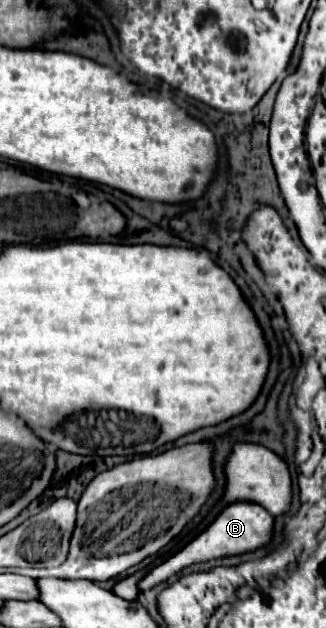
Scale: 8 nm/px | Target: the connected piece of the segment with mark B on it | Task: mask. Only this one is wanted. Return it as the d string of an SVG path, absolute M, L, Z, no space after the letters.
M246 500L232 502L212 520L212 524L206 530L202 530L180 552L176 552L166 562L162 562L154 570L150 570L140 580L140 592L154 588L156 584L168 580L172 574L176 574L178 570L182 570L182 568L186 568L190 564L212 560L212 558L220 558L220 556L230 556L230 554L242 554L242 552L248 552L248 550L256 550L256 548L264 546L270 540L270 534L272 534L272 514L266 508L262 508L260 504L246 502Z

